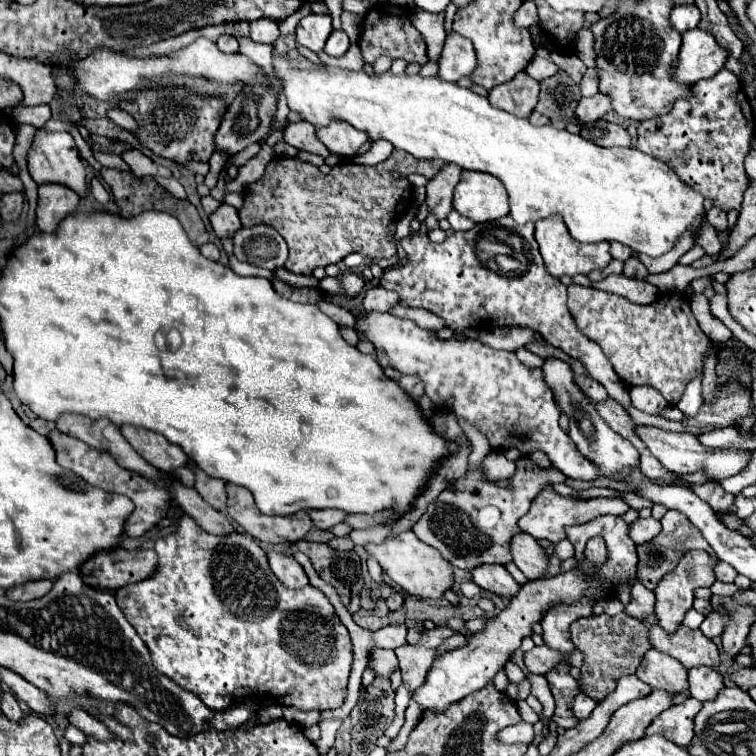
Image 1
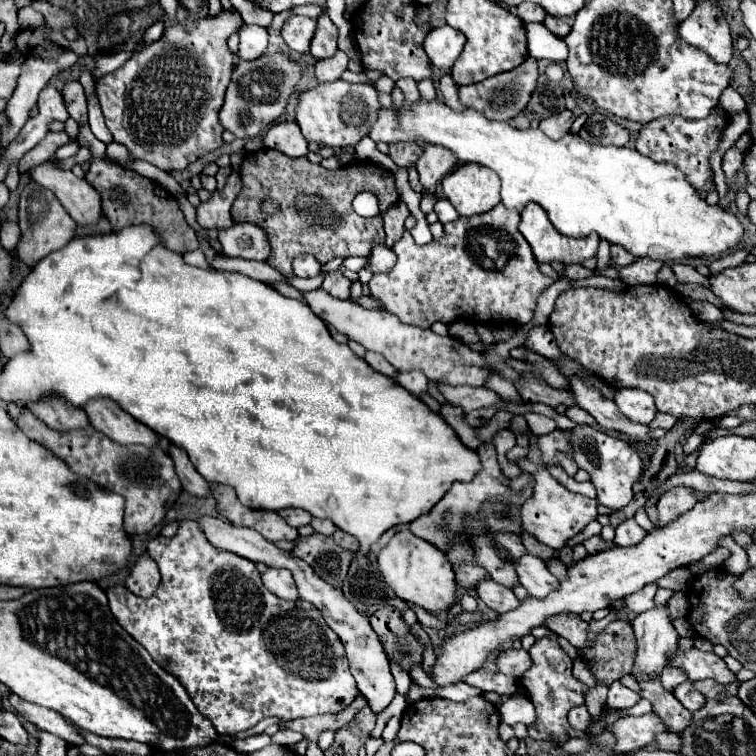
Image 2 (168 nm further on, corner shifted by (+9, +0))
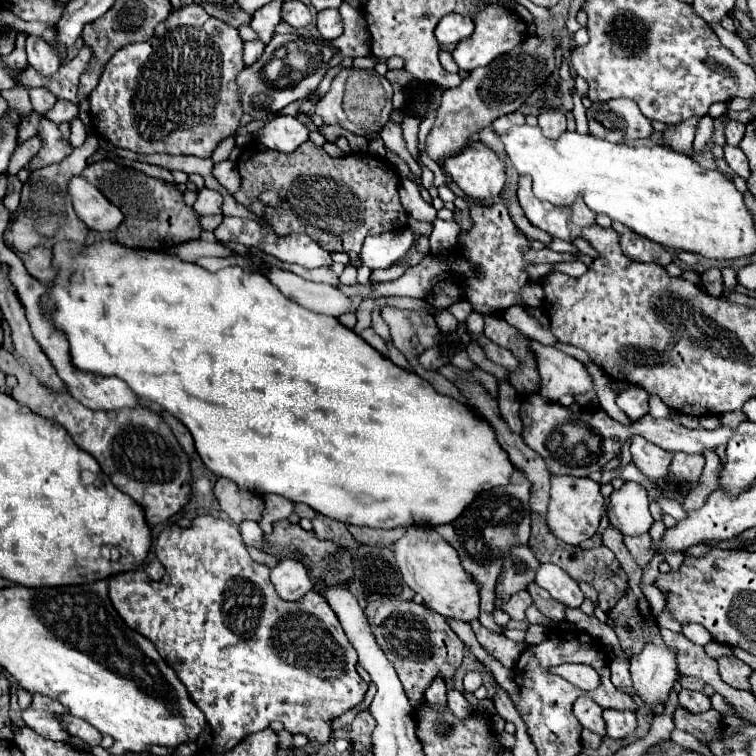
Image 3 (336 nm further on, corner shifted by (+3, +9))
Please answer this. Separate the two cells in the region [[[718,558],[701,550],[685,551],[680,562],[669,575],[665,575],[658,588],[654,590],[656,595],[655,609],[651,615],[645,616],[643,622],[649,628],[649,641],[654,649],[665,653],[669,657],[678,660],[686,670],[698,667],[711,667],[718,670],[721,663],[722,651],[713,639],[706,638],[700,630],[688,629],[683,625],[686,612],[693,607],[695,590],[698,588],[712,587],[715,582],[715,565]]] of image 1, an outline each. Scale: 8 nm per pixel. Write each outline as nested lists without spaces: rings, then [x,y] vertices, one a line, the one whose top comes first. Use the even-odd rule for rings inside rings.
[[[701,550],[685,551],[680,562],[669,575],[665,575],[658,588],[654,590],[656,595],[655,622],[665,633],[675,633],[683,625],[686,612],[693,607],[695,590],[698,588],[712,587],[715,582],[715,565],[718,558],[710,553]]]
[[[653,612],[645,616],[643,622],[649,628],[649,641],[653,648],[678,660],[686,670],[698,667],[718,670],[720,667],[720,647],[700,630],[688,629],[682,625],[675,633],[665,633],[656,624]]]

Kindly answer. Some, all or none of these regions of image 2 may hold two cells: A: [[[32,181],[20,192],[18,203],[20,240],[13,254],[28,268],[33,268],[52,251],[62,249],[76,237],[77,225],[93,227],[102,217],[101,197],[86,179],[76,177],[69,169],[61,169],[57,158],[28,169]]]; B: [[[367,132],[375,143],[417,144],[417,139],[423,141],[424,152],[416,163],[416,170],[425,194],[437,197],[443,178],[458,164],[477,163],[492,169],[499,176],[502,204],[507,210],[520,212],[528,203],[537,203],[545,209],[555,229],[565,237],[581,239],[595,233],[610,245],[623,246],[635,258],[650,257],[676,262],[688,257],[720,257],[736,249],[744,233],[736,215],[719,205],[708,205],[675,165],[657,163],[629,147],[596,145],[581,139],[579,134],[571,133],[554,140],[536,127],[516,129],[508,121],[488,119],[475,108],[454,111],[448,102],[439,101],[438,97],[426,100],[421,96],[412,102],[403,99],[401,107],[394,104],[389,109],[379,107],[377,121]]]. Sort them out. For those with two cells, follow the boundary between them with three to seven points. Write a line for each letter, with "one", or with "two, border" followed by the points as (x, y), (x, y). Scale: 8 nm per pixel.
A: two, border (32, 181), (48, 188), (78, 224)
B: two, border (424, 145), (430, 143), (444, 146), (454, 155), (458, 163)

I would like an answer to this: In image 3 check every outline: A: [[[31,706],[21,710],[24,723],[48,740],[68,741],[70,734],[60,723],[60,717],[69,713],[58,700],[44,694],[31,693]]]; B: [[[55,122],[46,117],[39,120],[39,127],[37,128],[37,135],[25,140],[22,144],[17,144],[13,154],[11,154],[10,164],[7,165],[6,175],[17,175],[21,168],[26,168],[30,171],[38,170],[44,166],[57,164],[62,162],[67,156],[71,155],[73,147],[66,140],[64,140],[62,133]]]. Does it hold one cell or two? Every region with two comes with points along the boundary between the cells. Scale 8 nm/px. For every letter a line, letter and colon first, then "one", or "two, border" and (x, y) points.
A: one
B: two, border (36, 135), (41, 141), (41, 146), (27, 163), (28, 166)

